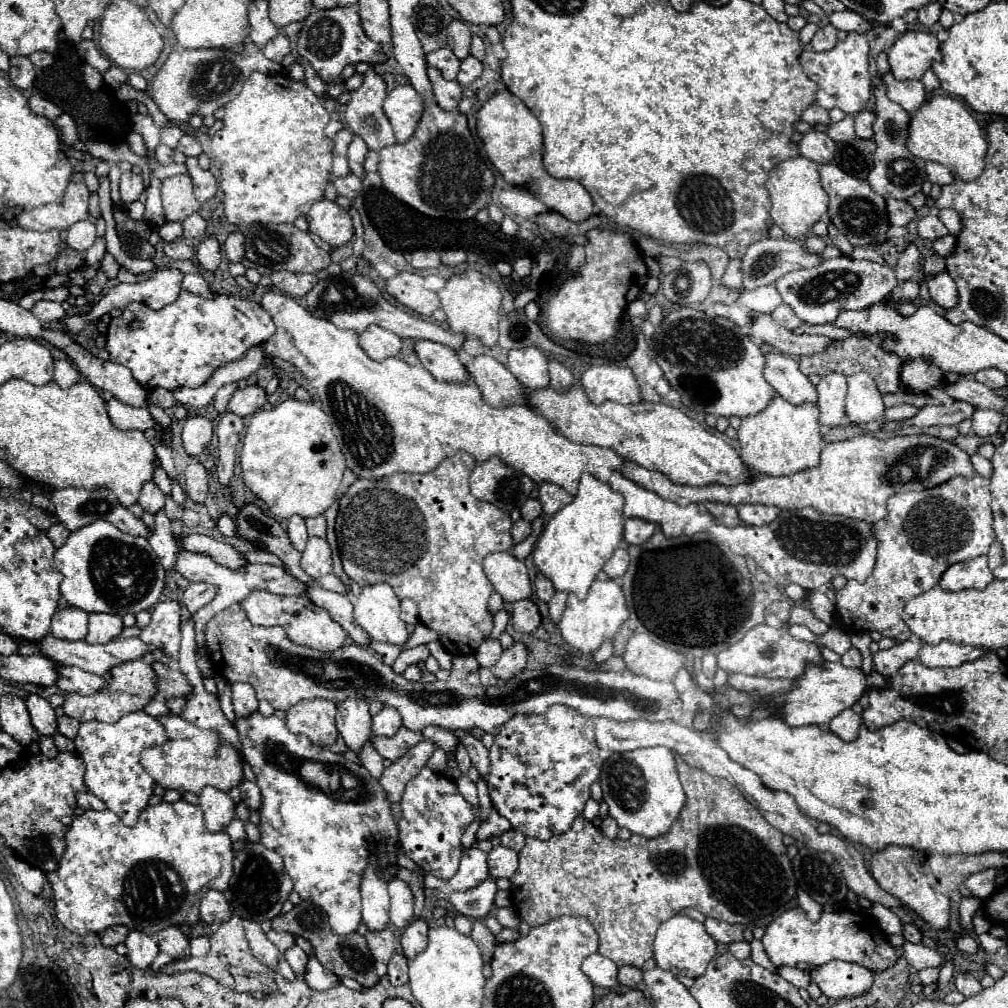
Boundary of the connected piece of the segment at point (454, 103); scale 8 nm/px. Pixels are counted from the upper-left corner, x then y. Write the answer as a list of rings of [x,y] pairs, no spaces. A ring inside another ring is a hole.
[[[428,67],[428,77],[434,87],[434,97],[438,105],[444,111],[454,111],[458,107],[458,101],[462,99],[462,87],[458,81],[446,81],[440,77],[440,71],[436,67]]]

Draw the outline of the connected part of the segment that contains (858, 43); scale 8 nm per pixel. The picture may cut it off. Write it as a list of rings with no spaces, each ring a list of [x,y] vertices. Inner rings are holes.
[[[848,33],[844,41],[838,41],[838,45],[824,53],[814,53],[810,49],[804,49],[800,55],[800,63],[804,73],[818,83],[816,103],[824,109],[842,109],[848,115],[854,115],[862,109],[866,109],[870,99],[870,73],[868,73],[868,39],[864,33]]]

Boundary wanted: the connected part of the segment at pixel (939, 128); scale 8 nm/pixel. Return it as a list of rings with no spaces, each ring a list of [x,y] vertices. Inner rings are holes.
[[[936,95],[928,99],[910,121],[910,137],[908,137],[908,151],[924,161],[936,161],[948,167],[958,179],[974,181],[984,171],[984,157],[988,151],[988,143],[982,135],[980,125],[970,115],[968,107],[952,99],[948,95]]]

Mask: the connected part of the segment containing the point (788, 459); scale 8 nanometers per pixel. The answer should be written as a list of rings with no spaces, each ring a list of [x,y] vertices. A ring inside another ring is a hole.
[[[776,395],[764,411],[742,419],[742,425],[738,429],[738,443],[742,461],[756,473],[794,475],[798,471],[816,467],[820,463],[820,451],[824,447],[818,423],[818,407],[792,405]]]

